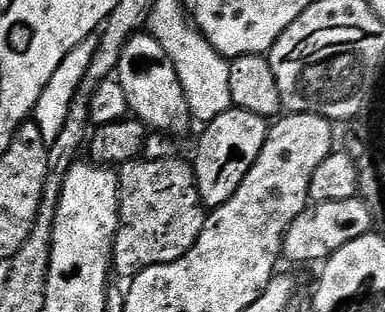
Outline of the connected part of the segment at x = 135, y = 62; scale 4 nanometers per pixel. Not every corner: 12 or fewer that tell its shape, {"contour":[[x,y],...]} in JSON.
{"contour":[[147,32],[122,52],[118,80],[149,131],[194,126],[166,48]]}

